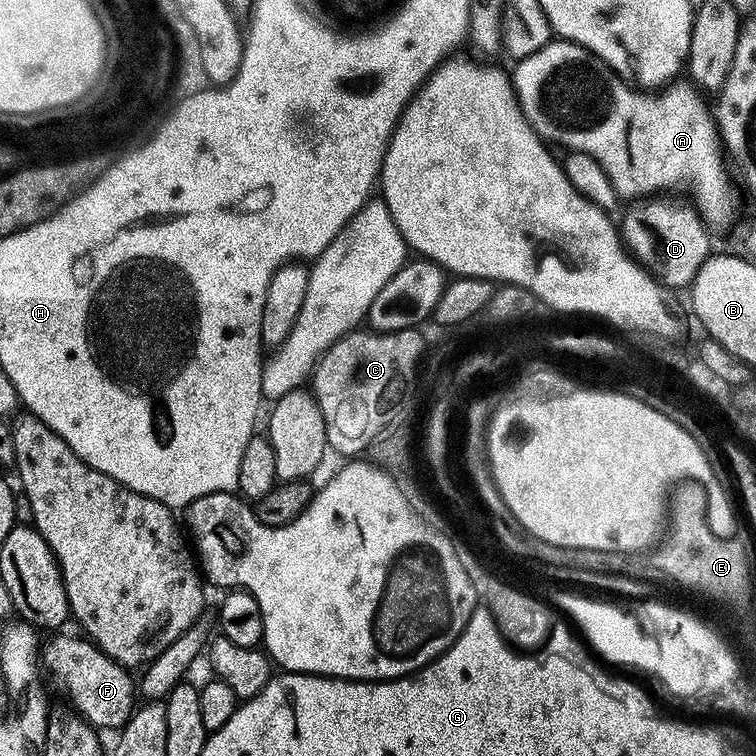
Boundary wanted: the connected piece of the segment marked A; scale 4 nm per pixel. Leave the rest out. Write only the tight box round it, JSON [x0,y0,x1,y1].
[510,38,738,229]

